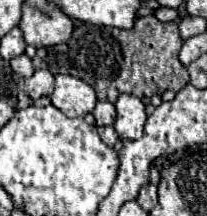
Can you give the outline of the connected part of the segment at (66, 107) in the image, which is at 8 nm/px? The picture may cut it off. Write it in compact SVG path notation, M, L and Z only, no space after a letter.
M57 75L51 103L67 117L85 117L95 109L95 89L73 75Z

